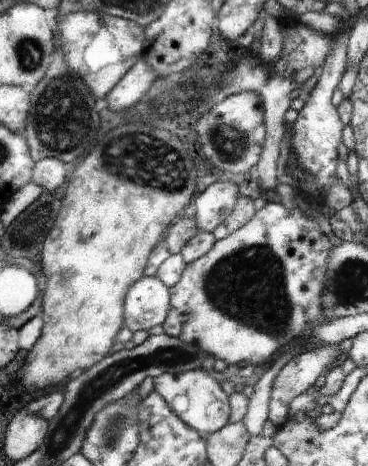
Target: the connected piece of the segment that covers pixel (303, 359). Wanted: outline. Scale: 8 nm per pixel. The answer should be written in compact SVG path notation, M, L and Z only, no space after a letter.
M321 345L317 349L299 353L291 361L285 363L285 367L279 371L271 399L269 399L269 421L279 429L287 421L287 403L303 395L305 389L313 387L313 383L325 373L329 365L337 361L341 355L339 345Z

